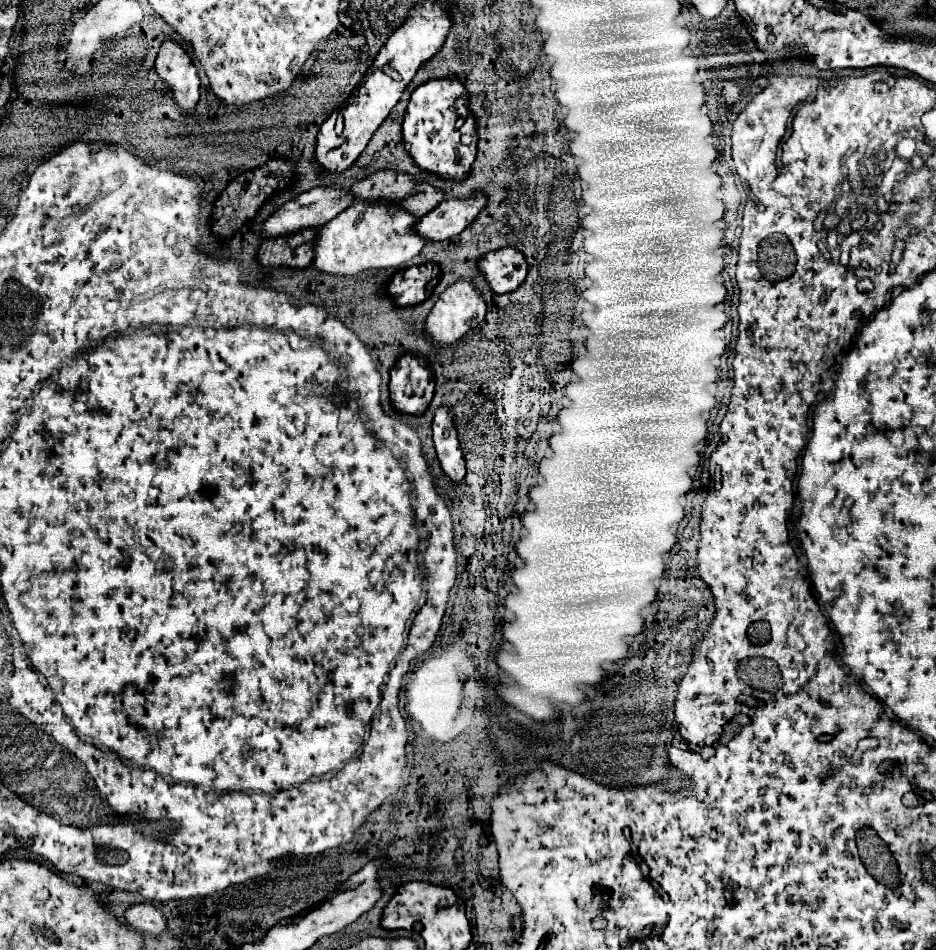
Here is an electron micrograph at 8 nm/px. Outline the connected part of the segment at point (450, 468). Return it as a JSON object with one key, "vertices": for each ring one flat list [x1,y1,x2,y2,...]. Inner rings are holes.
{"vertices":[[448,408,436,410,432,430,434,430,434,448,438,454,438,462,440,462,442,472,446,474,446,478,450,482,454,482,454,484,462,482,462,478,466,474,466,464,464,464,462,450,458,446,454,418]]}

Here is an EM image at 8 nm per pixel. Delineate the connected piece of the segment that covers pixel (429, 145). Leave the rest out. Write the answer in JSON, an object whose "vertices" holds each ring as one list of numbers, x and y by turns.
{"vertices":[[430,80,428,84,418,86,410,96,404,114,402,138,404,150,408,150,420,170,438,174,442,180,466,180,476,158,476,130,464,86,458,80]]}

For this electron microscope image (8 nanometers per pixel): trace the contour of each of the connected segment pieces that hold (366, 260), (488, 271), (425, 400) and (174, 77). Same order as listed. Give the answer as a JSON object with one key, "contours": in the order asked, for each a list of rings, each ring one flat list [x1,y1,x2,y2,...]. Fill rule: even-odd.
{"contours":[[[354,202,316,232,312,268,332,276,354,276,372,268,400,266,414,258,426,244,412,226,416,218,400,206,386,206,382,202]],[[500,248,488,252,478,258,476,266,478,272,484,276,484,280,490,284,490,290,494,294,516,290,524,282,528,272,524,256,514,248]],[[404,354,390,370,390,404,400,414,422,416,434,394,434,376,424,358]],[[170,38,164,40,156,58,156,74,170,86,174,102,182,112,190,112,198,104,200,80,194,64,178,42]]]}

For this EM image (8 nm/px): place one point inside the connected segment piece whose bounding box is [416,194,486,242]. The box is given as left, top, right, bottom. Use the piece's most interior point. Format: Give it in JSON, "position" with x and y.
{"position":[452,216]}

